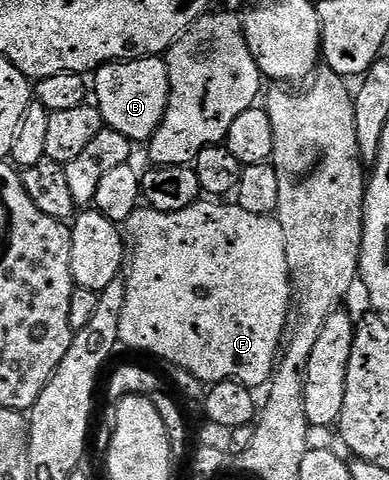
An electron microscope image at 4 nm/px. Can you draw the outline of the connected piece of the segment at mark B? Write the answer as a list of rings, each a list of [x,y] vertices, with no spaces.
[[[163,57],[124,59],[104,63],[93,75],[93,103],[99,108],[104,124],[121,133],[132,144],[146,144],[161,125],[169,101],[169,73]]]

